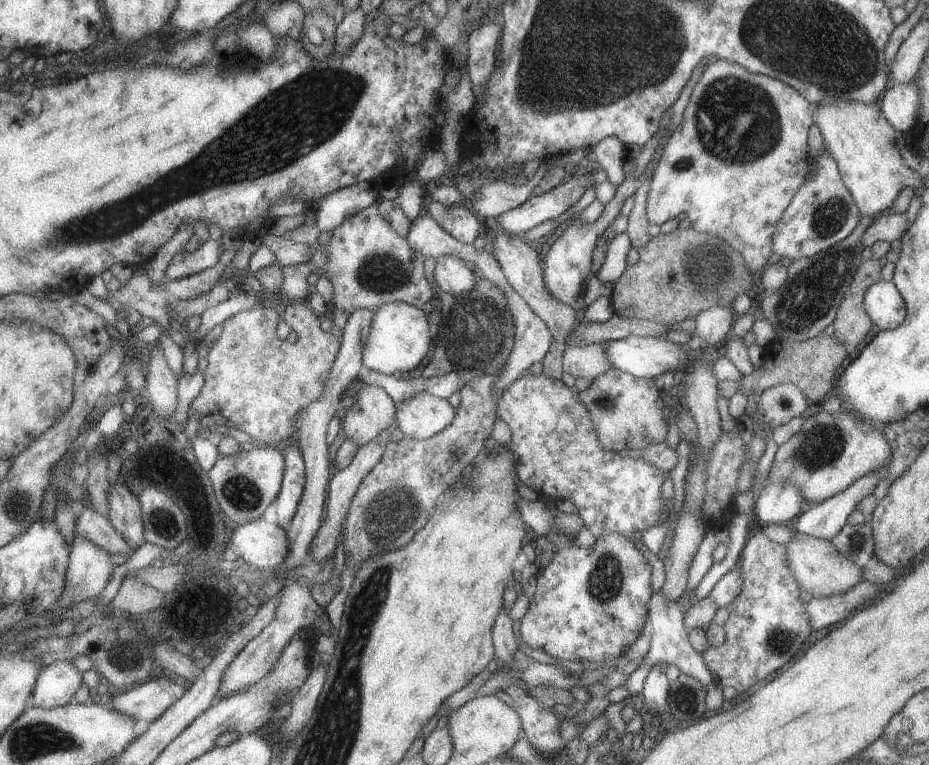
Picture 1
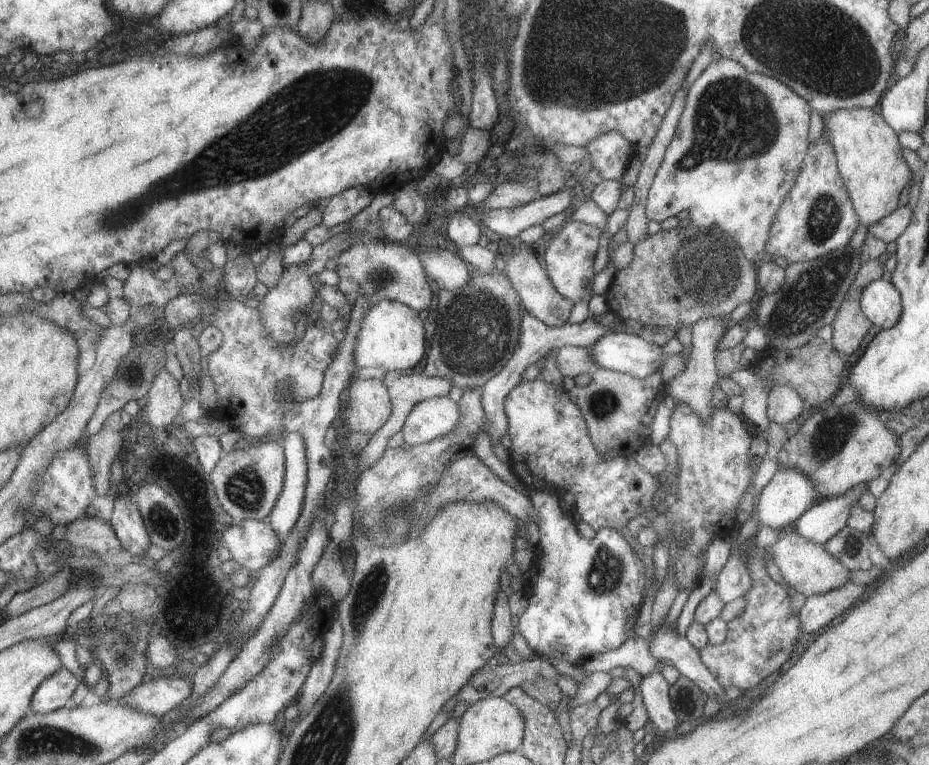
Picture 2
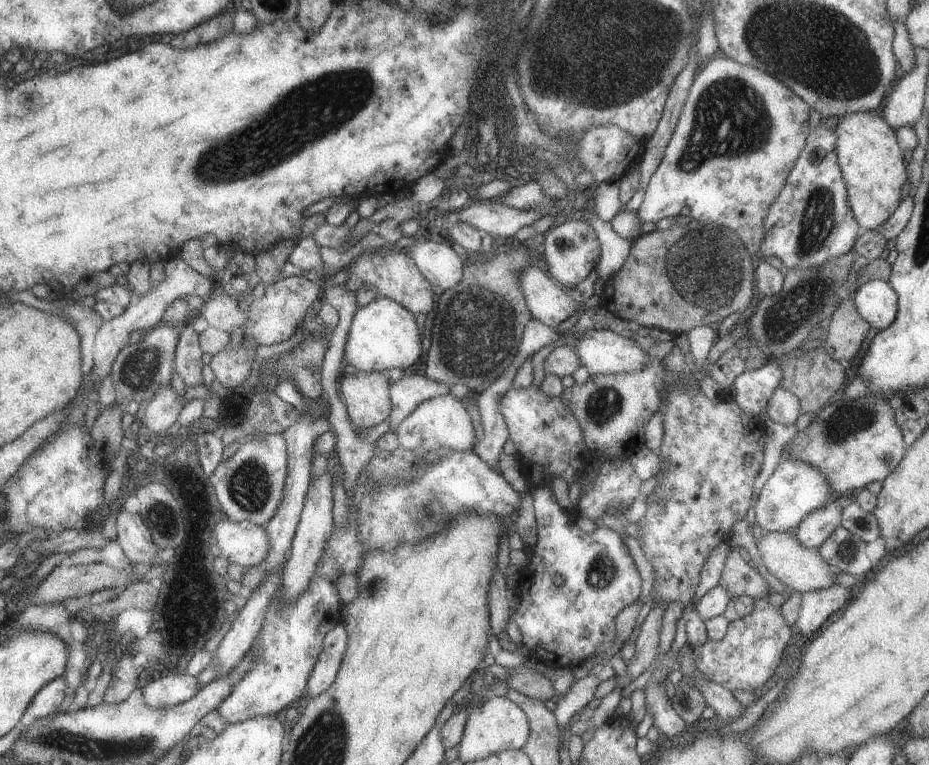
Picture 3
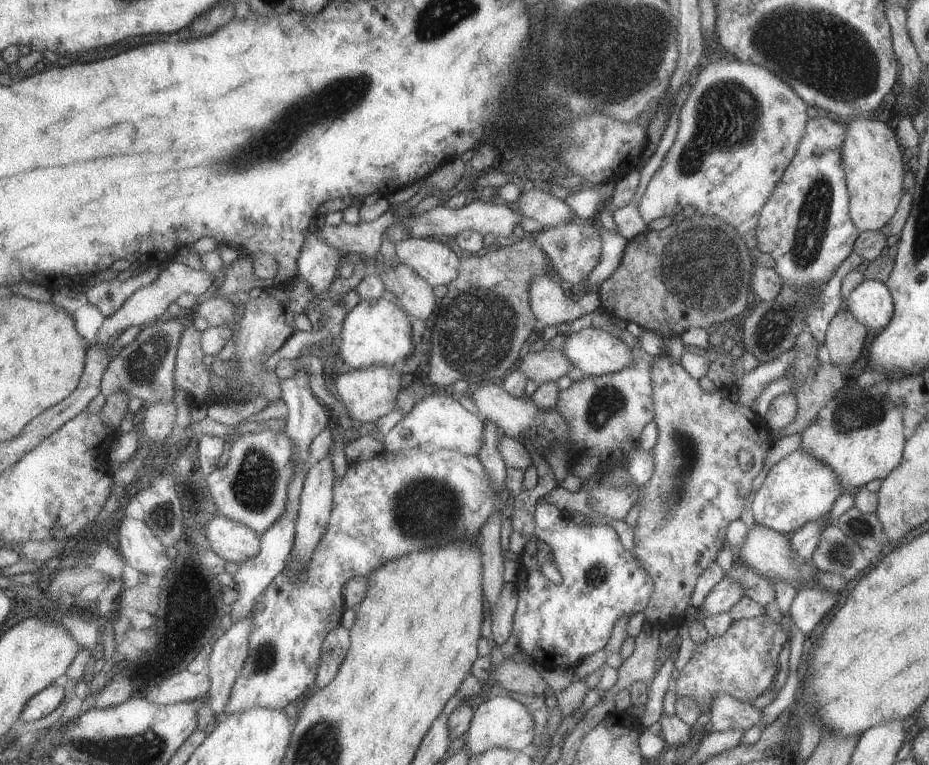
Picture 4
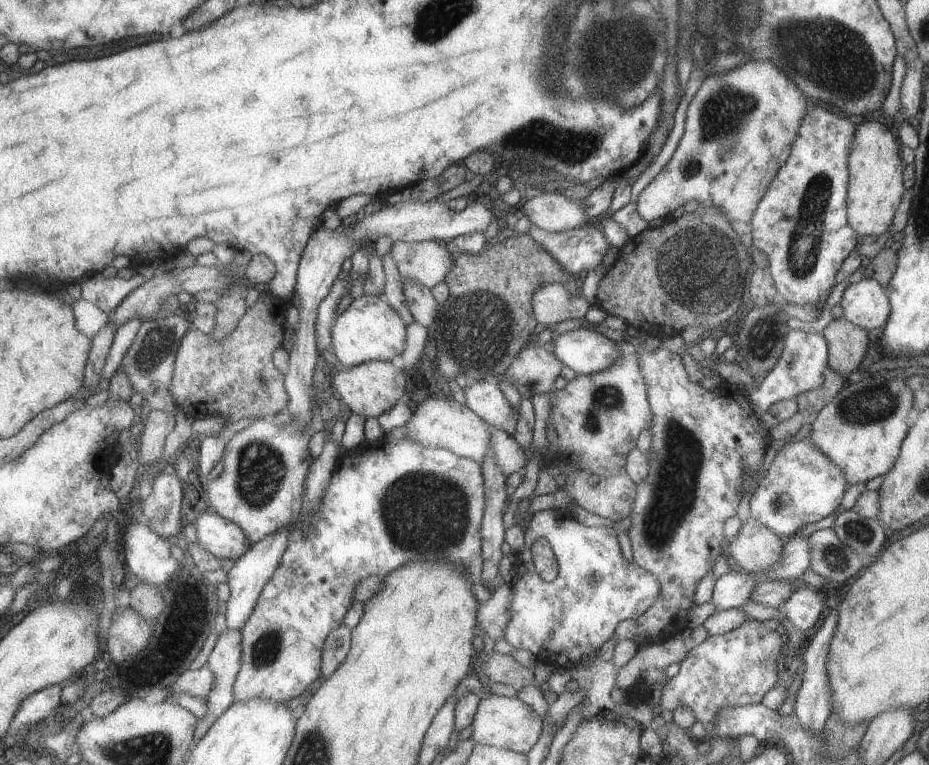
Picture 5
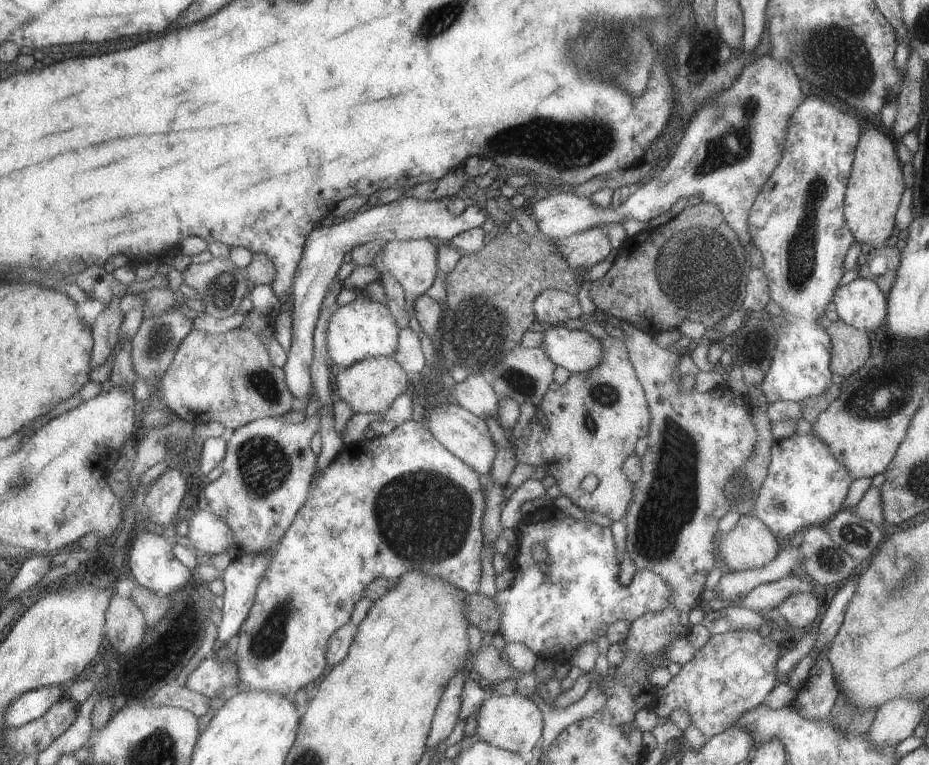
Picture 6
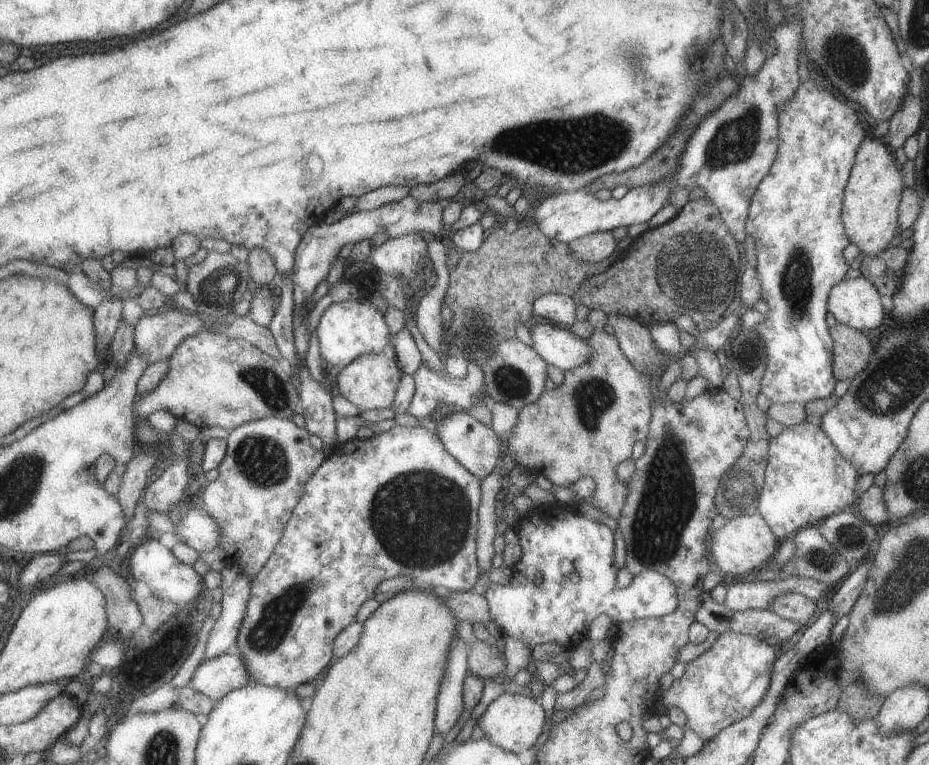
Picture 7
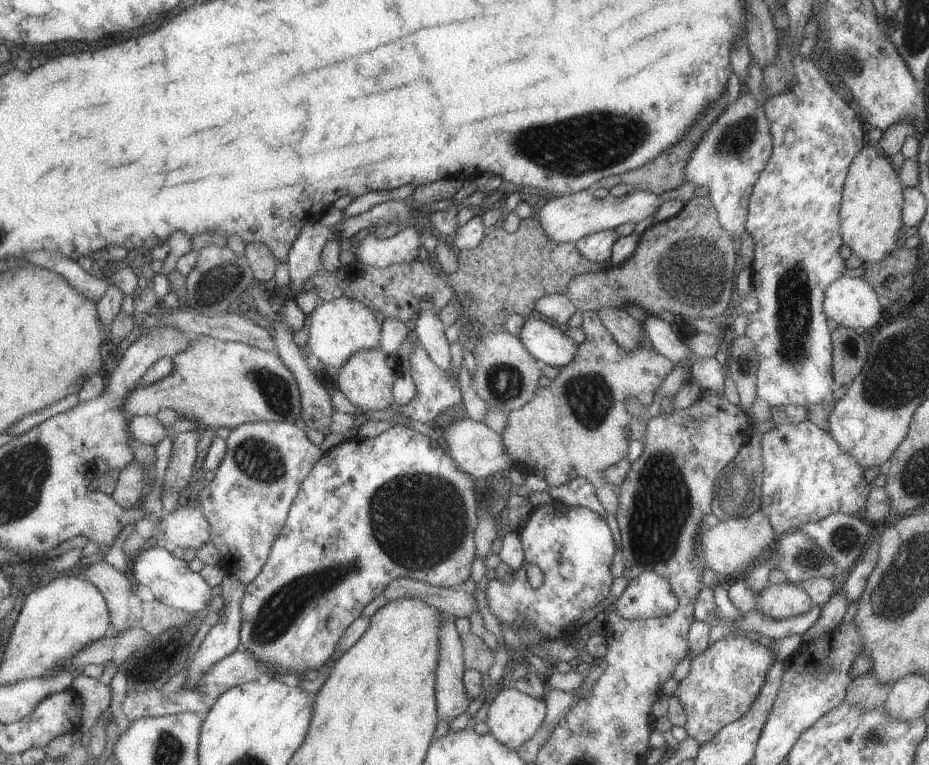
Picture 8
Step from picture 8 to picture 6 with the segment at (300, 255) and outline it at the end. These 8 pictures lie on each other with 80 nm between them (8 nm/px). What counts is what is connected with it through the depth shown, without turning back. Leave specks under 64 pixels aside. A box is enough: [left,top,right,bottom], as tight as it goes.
[282,197,485,403]

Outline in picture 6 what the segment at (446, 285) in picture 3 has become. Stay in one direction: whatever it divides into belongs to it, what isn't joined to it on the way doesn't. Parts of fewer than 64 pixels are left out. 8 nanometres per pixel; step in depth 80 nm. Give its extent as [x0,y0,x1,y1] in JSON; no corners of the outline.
[378,239,439,371]

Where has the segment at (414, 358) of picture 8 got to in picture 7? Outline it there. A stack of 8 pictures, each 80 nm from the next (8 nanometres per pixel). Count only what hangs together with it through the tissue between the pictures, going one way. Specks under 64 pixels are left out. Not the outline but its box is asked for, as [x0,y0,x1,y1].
[407,362,490,418]

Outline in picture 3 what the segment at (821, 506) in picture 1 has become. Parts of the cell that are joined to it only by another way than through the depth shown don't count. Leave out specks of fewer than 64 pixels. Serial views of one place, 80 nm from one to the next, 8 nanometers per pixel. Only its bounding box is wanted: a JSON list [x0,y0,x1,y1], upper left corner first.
[793,499,842,549]

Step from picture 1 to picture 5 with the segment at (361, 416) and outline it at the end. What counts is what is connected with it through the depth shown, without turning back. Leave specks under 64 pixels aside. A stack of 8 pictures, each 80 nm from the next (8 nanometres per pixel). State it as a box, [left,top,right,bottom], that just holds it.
[329,361,406,417]

